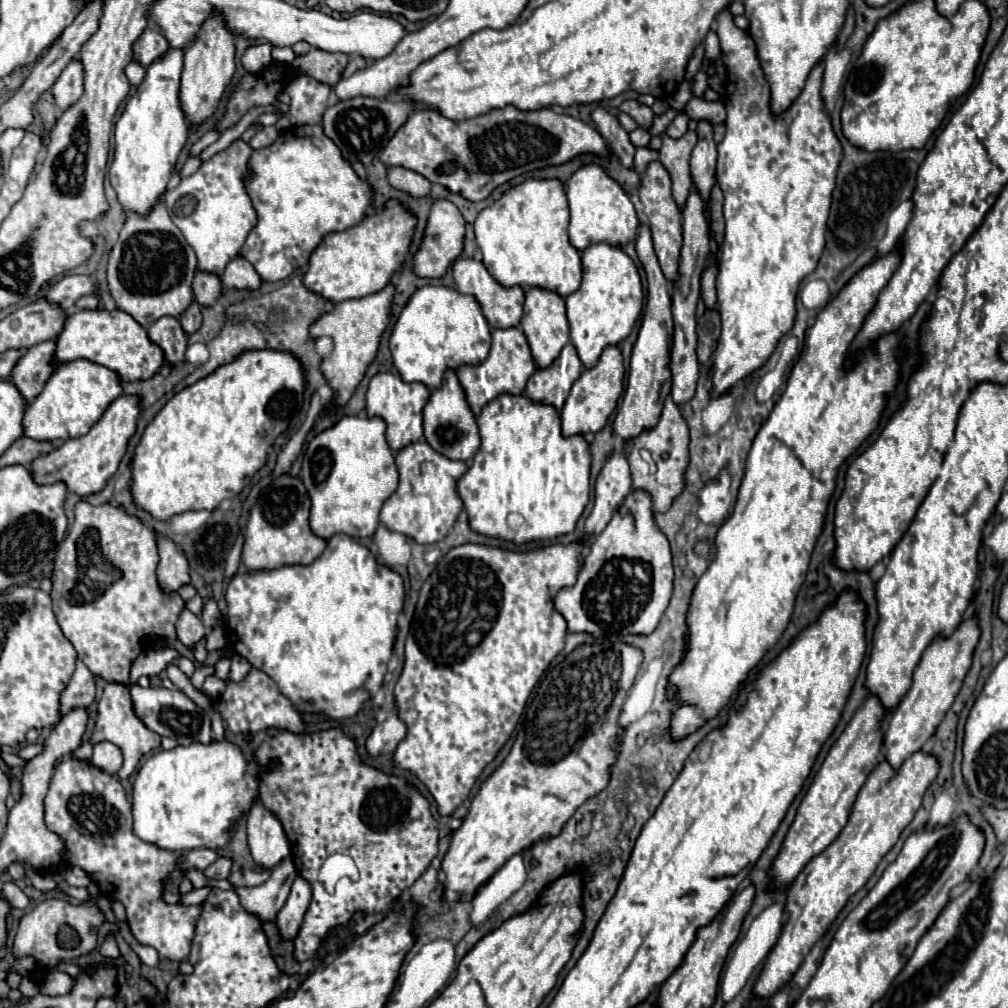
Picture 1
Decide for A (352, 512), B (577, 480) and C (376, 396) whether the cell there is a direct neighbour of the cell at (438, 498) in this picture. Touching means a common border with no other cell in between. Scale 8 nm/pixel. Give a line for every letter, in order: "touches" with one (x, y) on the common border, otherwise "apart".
A: touches (395, 488)
B: touches (457, 484)
C: touches (408, 443)

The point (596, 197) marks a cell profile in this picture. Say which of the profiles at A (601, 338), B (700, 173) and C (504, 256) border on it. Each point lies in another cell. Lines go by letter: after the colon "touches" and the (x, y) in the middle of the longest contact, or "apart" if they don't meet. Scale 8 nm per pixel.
A: touches (603, 241)
B: apart
C: touches (568, 220)

